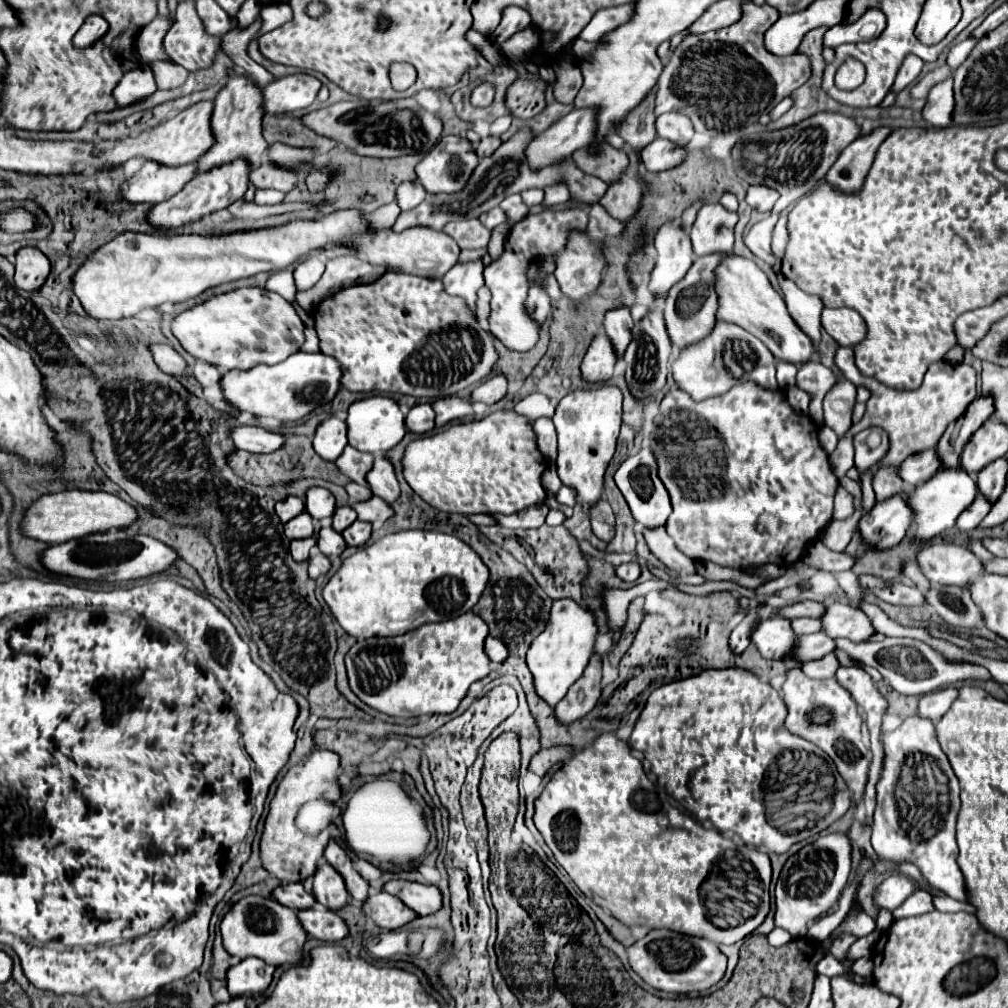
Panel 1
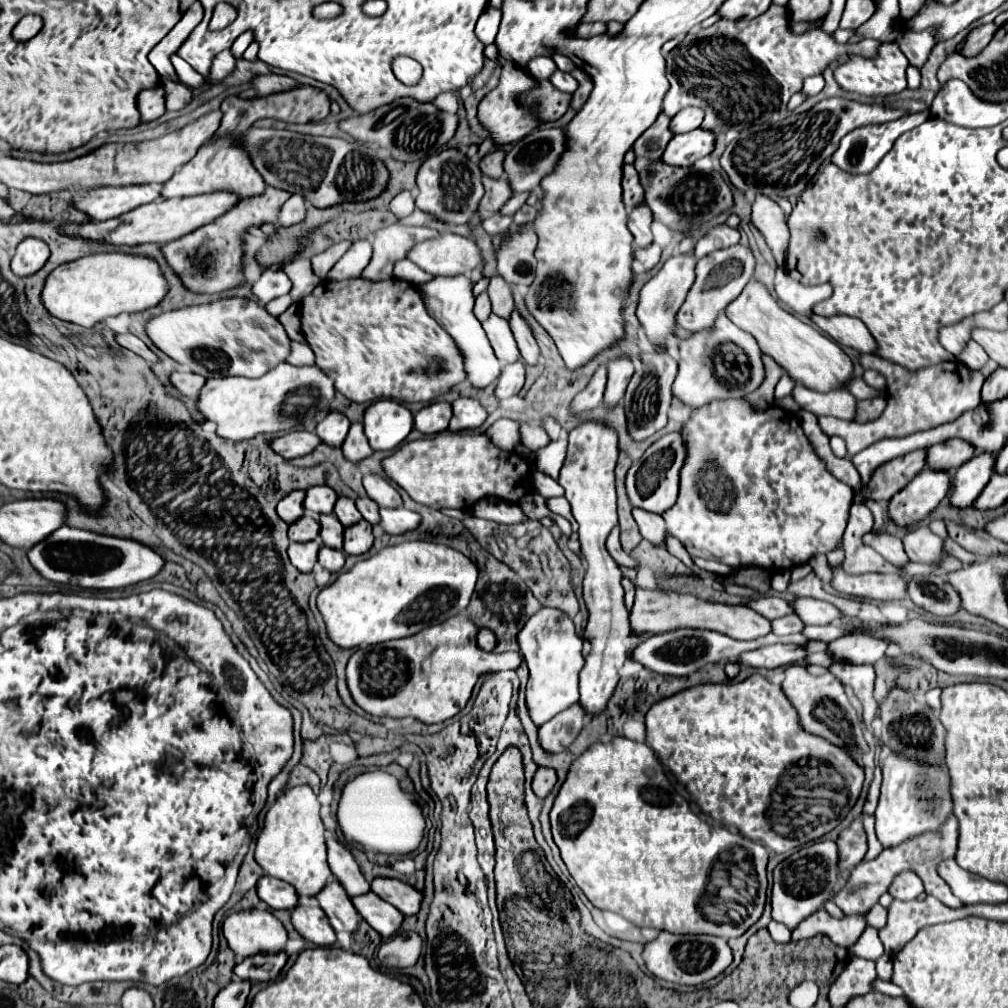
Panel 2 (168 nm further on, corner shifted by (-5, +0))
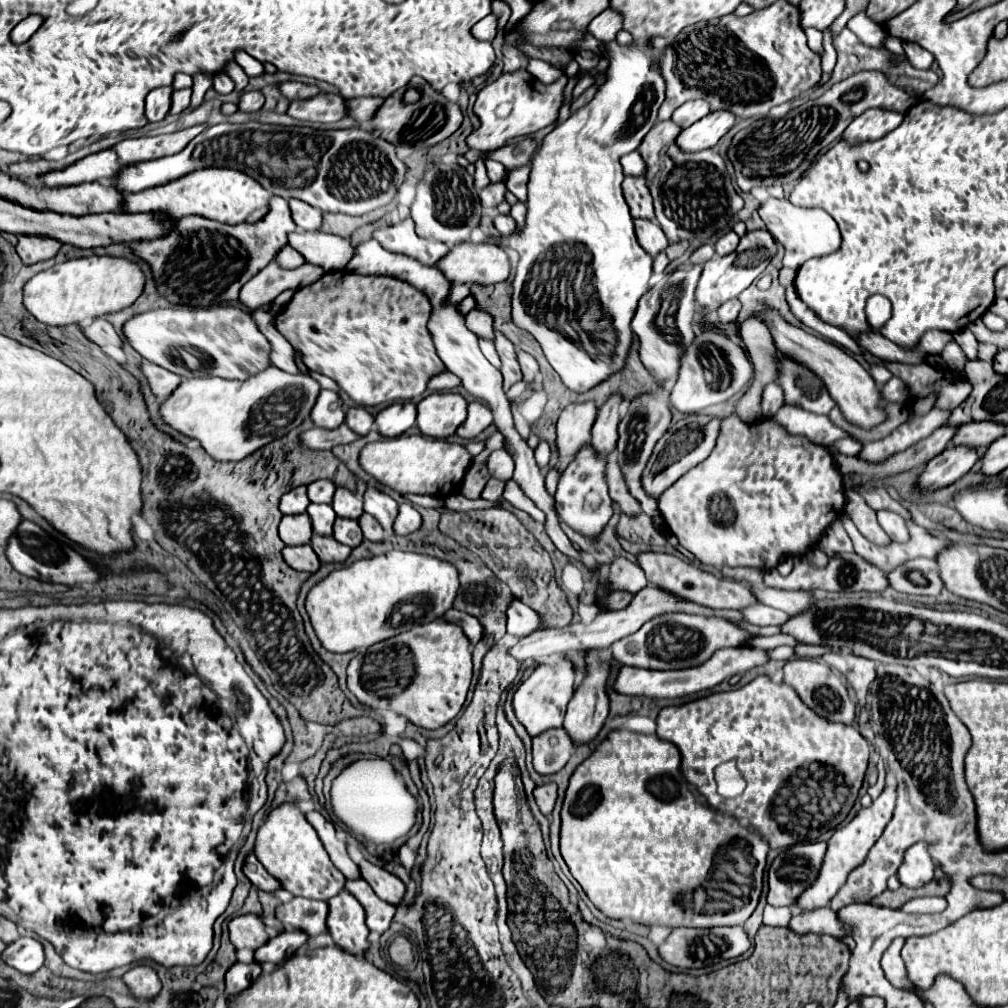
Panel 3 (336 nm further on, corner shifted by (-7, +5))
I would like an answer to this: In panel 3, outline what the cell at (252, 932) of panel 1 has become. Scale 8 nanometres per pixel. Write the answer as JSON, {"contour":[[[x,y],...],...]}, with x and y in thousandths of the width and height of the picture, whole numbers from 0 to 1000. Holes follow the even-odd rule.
{"contour":[[[242,907],[242,909],[230,911],[226,917],[226,923],[228,923],[228,935],[236,942],[238,940],[254,942],[266,935],[266,927],[262,923],[262,917],[252,907]]]}

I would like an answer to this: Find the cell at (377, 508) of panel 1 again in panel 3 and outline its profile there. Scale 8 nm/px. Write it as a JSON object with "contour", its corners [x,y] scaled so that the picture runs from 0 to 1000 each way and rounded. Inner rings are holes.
{"contour":[[[407,498],[397,500],[397,508],[391,518],[391,528],[395,532],[405,532],[405,530],[413,528],[417,524],[417,520],[419,520],[419,514],[417,514],[415,506]]]}

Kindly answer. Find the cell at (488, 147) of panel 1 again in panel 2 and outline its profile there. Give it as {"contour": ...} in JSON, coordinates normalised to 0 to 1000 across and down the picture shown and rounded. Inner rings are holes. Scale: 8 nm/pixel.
{"contour":[[[498,146],[488,148],[486,152],[482,152],[476,160],[476,168],[478,172],[486,174],[486,176],[496,176],[500,172],[500,158],[502,158],[502,150]]]}

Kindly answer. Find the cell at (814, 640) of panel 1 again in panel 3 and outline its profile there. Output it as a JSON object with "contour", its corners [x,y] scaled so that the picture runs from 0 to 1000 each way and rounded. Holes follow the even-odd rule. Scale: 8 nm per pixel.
{"contour":[[[716,643],[712,647],[708,647],[708,651],[704,655],[700,655],[700,659],[688,661],[688,663],[681,663],[681,665],[641,665],[641,663],[633,663],[633,661],[617,661],[613,665],[613,671],[607,679],[609,687],[619,688],[619,690],[641,690],[641,692],[679,692],[690,687],[698,687],[704,685],[708,681],[712,681],[718,673],[724,673],[728,669],[740,667],[746,661],[758,659],[762,657],[762,649],[760,645],[752,645],[752,643]]]}

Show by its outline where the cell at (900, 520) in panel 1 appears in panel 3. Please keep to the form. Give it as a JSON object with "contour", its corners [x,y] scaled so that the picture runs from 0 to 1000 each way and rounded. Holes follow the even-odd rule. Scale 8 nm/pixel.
{"contour":[[[940,442],[937,448],[927,452],[919,460],[917,468],[911,474],[911,482],[917,486],[929,486],[940,482],[950,474],[954,474],[970,456],[972,450],[968,444]]]}

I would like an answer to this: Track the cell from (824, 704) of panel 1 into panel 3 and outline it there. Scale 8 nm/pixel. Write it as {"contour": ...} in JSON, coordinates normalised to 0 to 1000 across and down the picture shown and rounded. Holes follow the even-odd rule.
{"contour":[[[788,653],[782,655],[778,661],[778,679],[786,681],[794,694],[806,702],[808,706],[812,706],[813,710],[817,710],[823,716],[835,716],[835,718],[845,718],[849,712],[849,700],[841,690],[839,681],[835,679],[833,671],[829,667],[823,665],[821,659],[813,657],[813,655],[804,655],[804,653]]]}

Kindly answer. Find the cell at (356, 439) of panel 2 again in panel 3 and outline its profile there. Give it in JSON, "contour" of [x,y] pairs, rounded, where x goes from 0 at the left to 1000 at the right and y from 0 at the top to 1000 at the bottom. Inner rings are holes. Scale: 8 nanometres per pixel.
{"contour":[[[351,403],[351,405],[347,405],[343,409],[343,417],[341,419],[347,423],[347,427],[355,429],[357,433],[363,433],[367,429],[369,421],[371,421],[371,413],[363,405]]]}

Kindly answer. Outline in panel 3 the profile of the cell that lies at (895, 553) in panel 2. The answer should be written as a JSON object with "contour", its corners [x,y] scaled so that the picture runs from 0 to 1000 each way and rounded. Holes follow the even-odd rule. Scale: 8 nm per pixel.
{"contour":[[[839,486],[839,500],[837,500],[837,508],[845,514],[845,518],[849,520],[849,524],[867,540],[881,540],[883,534],[871,524],[871,518],[867,516],[869,508],[857,498],[855,492],[851,492],[845,486]]]}

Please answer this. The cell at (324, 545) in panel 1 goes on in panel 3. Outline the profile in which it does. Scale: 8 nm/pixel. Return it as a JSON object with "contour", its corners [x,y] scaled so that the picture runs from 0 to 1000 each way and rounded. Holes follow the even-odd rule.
{"contour":[[[308,500],[306,502],[306,512],[310,516],[310,526],[315,530],[329,530],[329,520],[331,520],[331,506],[325,500]]]}

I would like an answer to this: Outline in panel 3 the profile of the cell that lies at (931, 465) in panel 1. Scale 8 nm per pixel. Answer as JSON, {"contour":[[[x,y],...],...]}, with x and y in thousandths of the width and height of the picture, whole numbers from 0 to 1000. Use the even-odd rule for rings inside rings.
{"contour":[[[974,417],[974,419],[962,419],[962,421],[954,421],[944,437],[944,440],[958,440],[962,444],[970,444],[970,446],[978,446],[988,435],[998,431],[998,423],[990,421],[990,419],[982,419],[982,417]]]}

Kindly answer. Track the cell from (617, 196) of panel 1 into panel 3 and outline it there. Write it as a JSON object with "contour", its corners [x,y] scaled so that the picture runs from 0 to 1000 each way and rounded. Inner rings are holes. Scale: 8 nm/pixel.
{"contour":[[[629,218],[629,226],[631,226],[631,236],[633,242],[645,252],[651,254],[655,250],[659,250],[663,246],[663,238],[661,232],[657,230],[657,226],[649,220],[645,222],[643,218]]]}

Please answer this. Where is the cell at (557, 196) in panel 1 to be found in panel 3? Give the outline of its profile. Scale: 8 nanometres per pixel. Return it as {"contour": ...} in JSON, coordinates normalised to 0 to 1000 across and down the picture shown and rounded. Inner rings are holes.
{"contour":[[[449,281],[446,286],[446,290],[441,299],[444,302],[453,304],[464,293],[466,293],[466,285],[465,284],[462,284],[460,282]]]}

